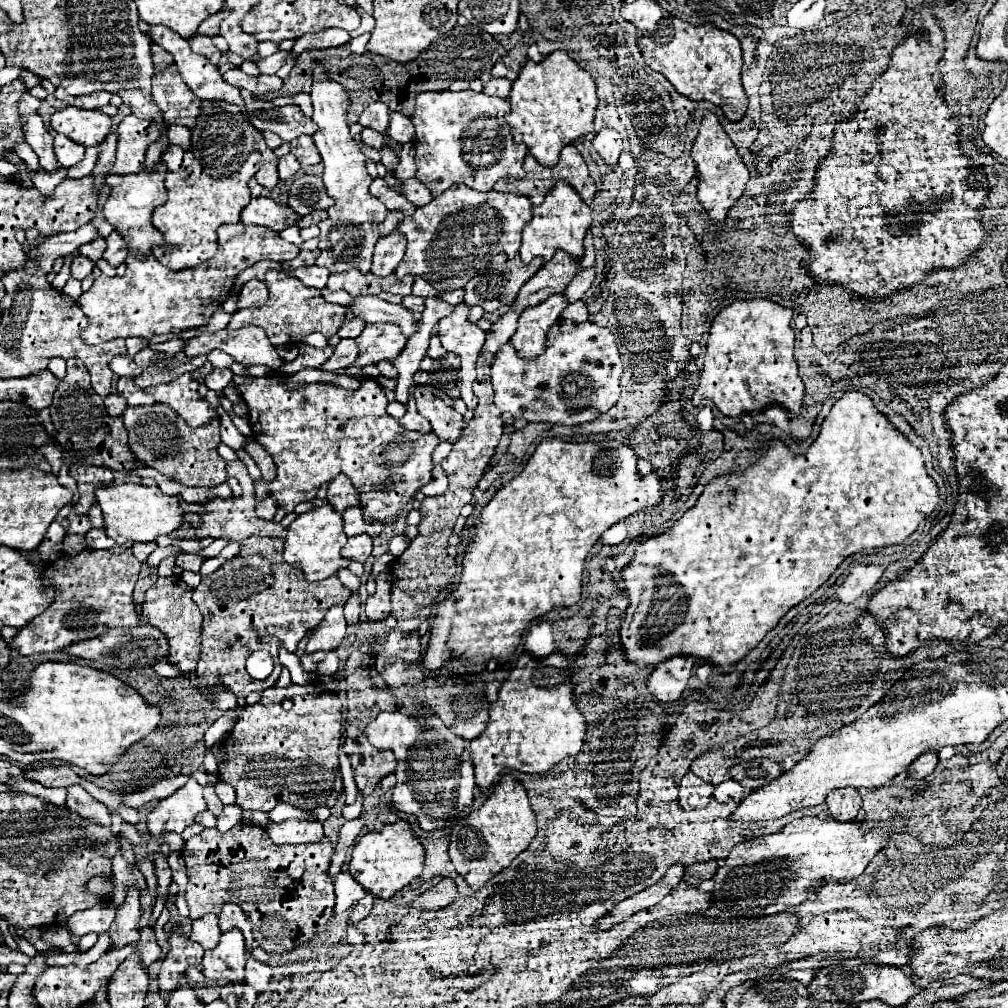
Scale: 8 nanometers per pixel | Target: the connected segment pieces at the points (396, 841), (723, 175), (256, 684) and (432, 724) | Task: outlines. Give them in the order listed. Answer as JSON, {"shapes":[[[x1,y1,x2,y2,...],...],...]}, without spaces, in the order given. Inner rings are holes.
{"shapes":[[[396,821,392,825,384,825,380,831,366,833,352,851,352,861,348,871,352,877,372,895,380,899,390,899,406,887,412,879,416,879,424,869,424,847,412,835,410,825,406,821]],[[706,113,702,119,702,129,696,137,696,143,692,145,692,159,698,169,698,201,706,209,712,223,722,223,744,193,748,183,748,169,714,113]],[[250,537,246,539,246,545,240,543,240,551,234,559,226,561,212,575,202,577,198,587,204,583,204,589,200,589,204,593,197,589,192,591,192,599,204,615,202,657,196,669,202,691,210,693,212,687,224,685,230,693,248,697,250,693,262,693,264,689,274,687,282,671,282,665,278,663,278,649,286,647,290,653,296,653,298,643,324,619,326,611,336,603,348,601,350,591,336,575,320,581,318,585,310,585,298,569,282,562,282,549,282,539],[214,575,216,581,220,581,218,585,210,579],[258,649,266,649,276,661,272,675,264,681,256,681,246,673,246,659]],[[398,711,394,713,380,713,376,717,376,721,366,725,366,737,372,745,378,745,380,749,392,749,396,759,398,759,398,769,396,769,396,785,392,789,392,801,394,807,402,813,408,815,416,815,416,821,420,825,422,831,430,833,436,829,442,829,442,823,450,821,450,819,462,819,472,803,474,803,474,767,470,763,464,763,460,759,466,741,462,741,460,737,454,737,446,725,442,725,442,721,438,721,436,715,426,715,426,717,408,717,402,715]]]}

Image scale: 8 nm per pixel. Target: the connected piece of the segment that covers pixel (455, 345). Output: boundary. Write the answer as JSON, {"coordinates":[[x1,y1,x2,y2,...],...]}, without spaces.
{"coordinates":[[464,303,456,305,454,313,438,323,436,331,442,341,442,347,446,351,454,351,462,359,462,367,459,370,460,397,466,403,466,407,474,411,478,399,472,391,472,383,476,379,476,359,484,345,486,333,478,329,478,325,468,323,468,313,470,313,468,305]]}

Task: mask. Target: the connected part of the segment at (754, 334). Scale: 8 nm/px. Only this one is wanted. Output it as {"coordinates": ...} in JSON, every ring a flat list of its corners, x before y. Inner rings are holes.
{"coordinates":[[770,299,734,301,730,307,722,309,710,327,704,371,692,403,700,407,702,401,710,399,722,415,736,421,746,413,762,411,774,403,800,415,804,383,798,375,792,351,794,329,790,319,792,309,780,307]]}

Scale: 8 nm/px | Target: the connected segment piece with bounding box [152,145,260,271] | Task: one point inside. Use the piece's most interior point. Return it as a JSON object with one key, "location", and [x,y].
{"location":[197,205]}

